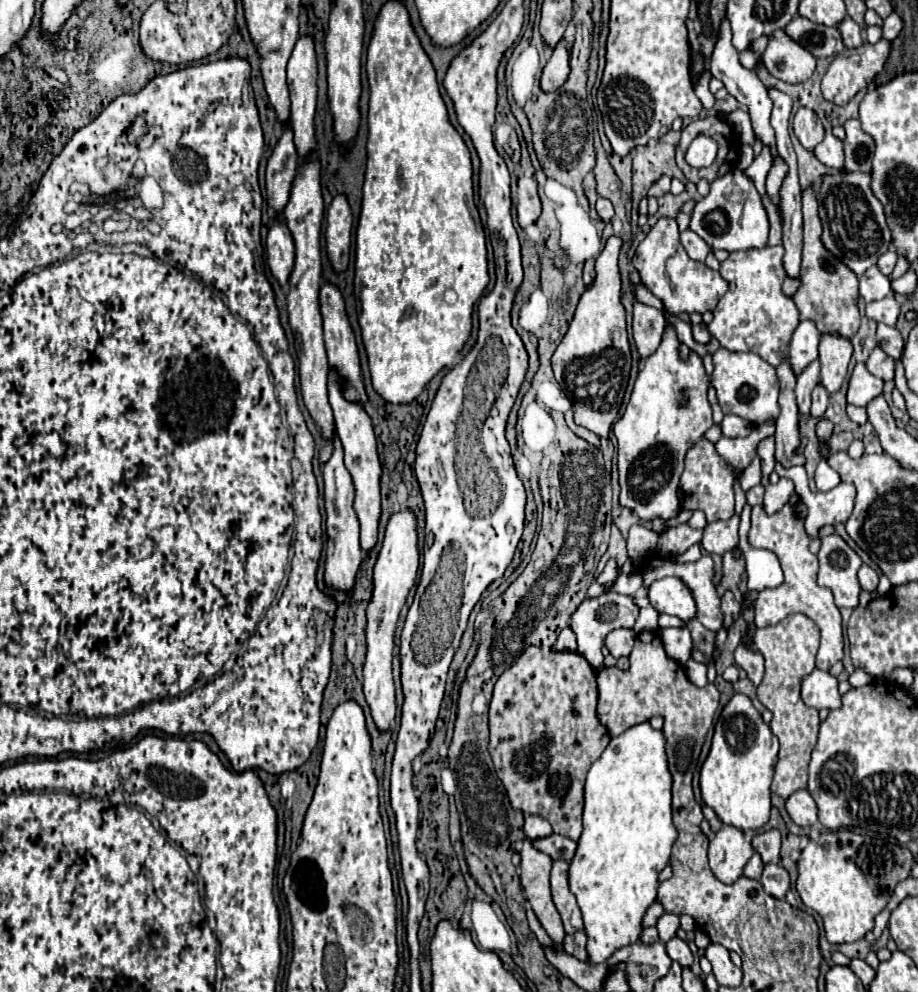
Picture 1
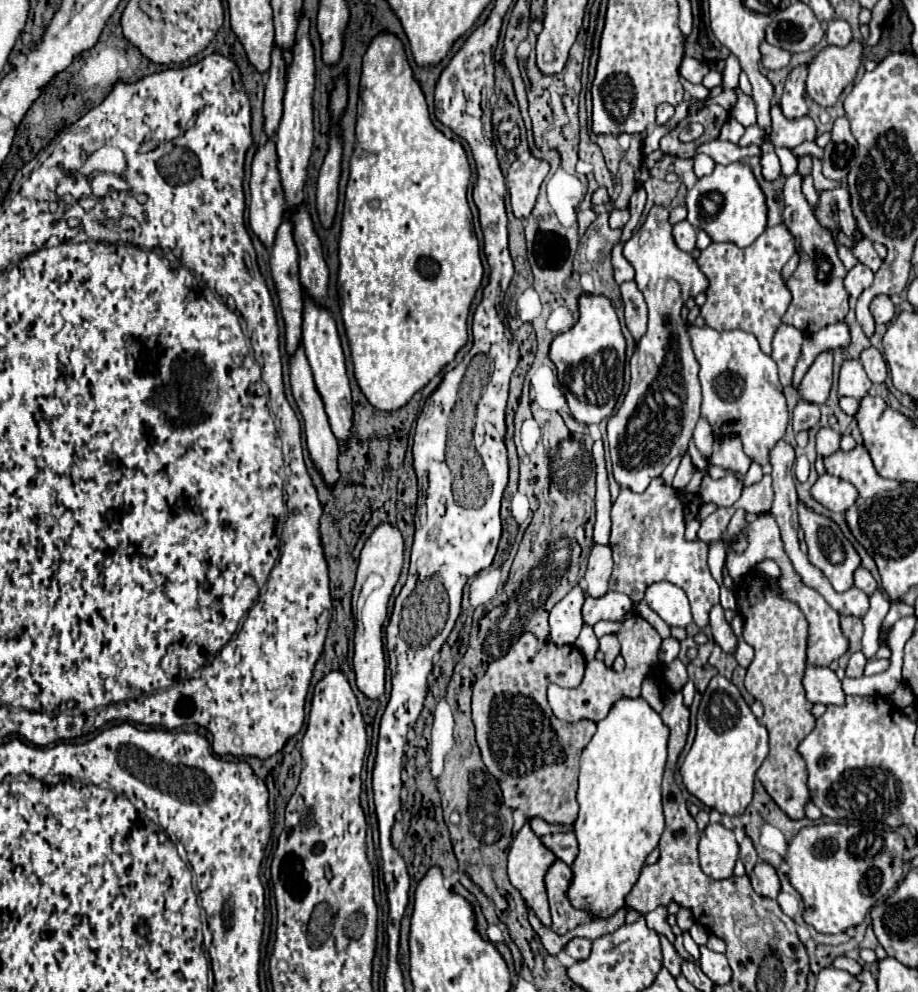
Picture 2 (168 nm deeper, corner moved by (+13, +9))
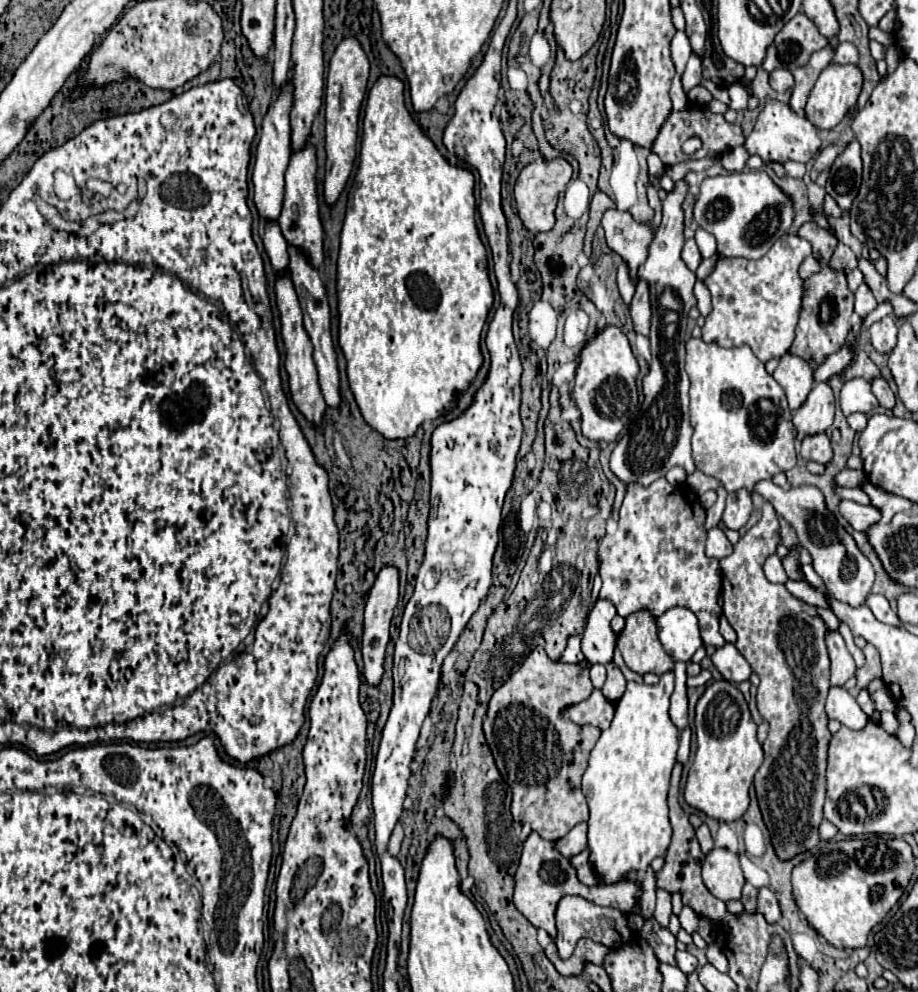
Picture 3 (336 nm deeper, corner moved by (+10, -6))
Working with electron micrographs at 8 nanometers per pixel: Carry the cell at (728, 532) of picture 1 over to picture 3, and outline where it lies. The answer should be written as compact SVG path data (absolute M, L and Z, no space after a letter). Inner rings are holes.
M718 527L710 529L708 531L708 541L706 541L706 555L722 559L722 557L726 557L730 553L732 553L732 545L726 539L726 533L722 529L718 529Z

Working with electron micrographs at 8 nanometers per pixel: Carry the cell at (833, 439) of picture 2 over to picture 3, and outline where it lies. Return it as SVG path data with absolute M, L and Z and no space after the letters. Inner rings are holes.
M844 469L836 479L838 479L838 485L852 487L852 489L858 489L866 483L866 475L862 471L854 471L854 469Z

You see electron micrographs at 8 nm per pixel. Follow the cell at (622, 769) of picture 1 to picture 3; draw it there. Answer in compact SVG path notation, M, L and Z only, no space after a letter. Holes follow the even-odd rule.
M664 673L656 685L628 681L622 699L616 703L612 725L606 731L602 731L596 747L590 753L590 765L582 779L582 793L590 807L588 819L588 847L592 851L590 861L600 875L600 885L618 883L632 869L646 871L652 859L664 855L670 845L672 827L668 821L666 795L680 743L680 731L676 729L668 715L672 691L674 691L674 673Z

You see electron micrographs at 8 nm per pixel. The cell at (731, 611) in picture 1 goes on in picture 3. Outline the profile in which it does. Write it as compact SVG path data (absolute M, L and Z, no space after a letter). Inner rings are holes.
M726 643L724 647L716 649L716 653L712 655L712 663L722 673L722 677L732 683L748 681L752 675L748 661L738 653L738 649L732 643Z

